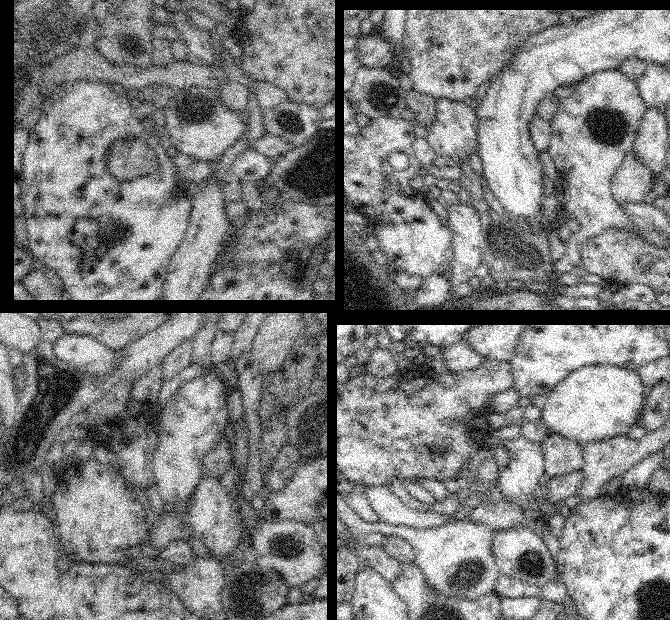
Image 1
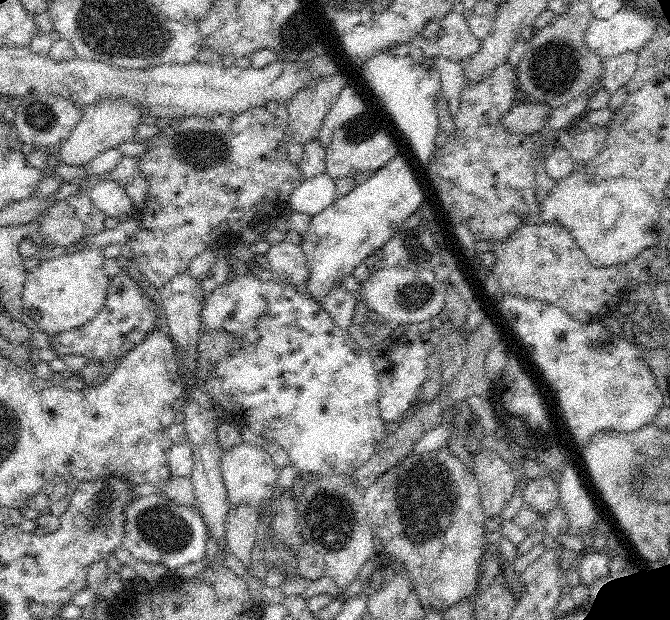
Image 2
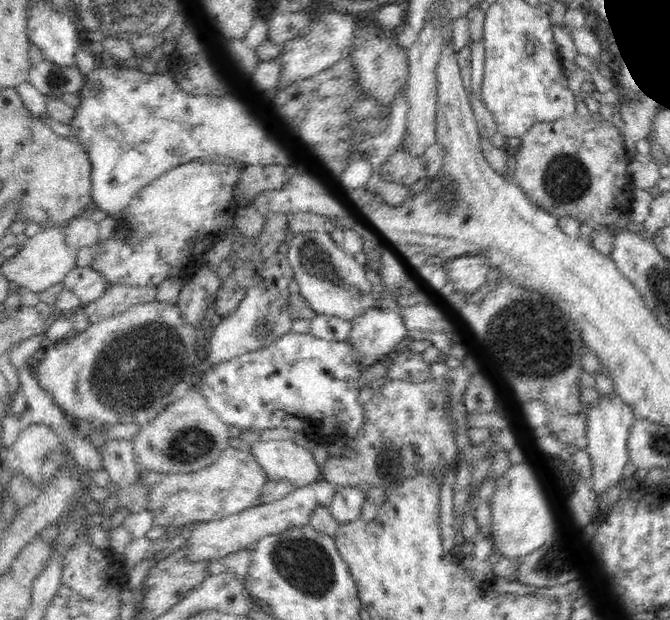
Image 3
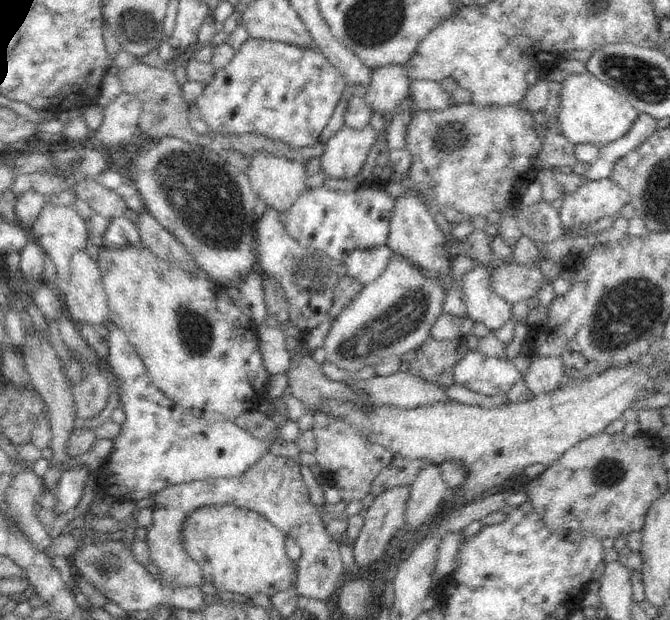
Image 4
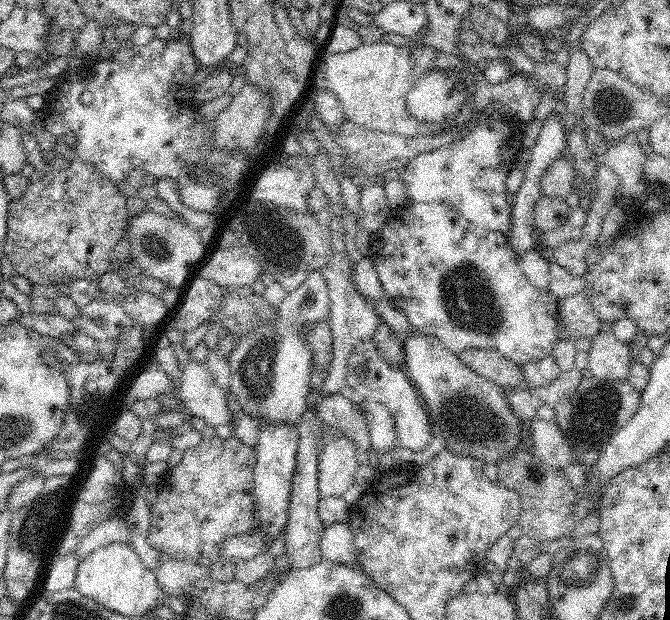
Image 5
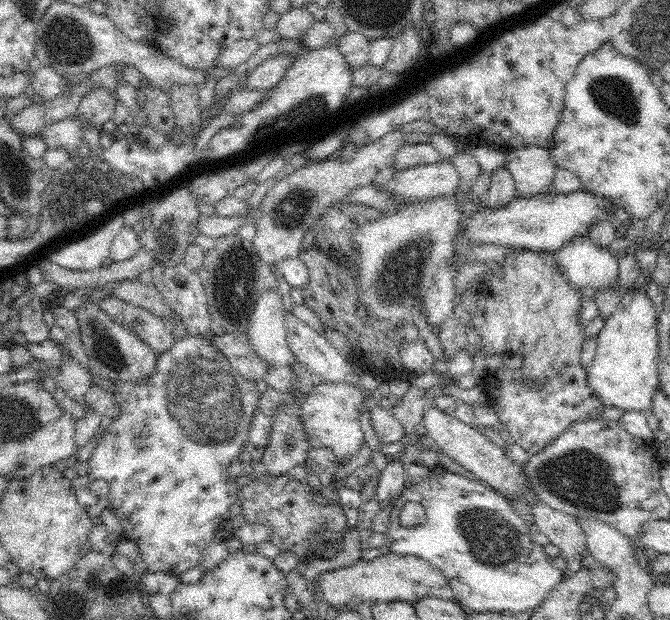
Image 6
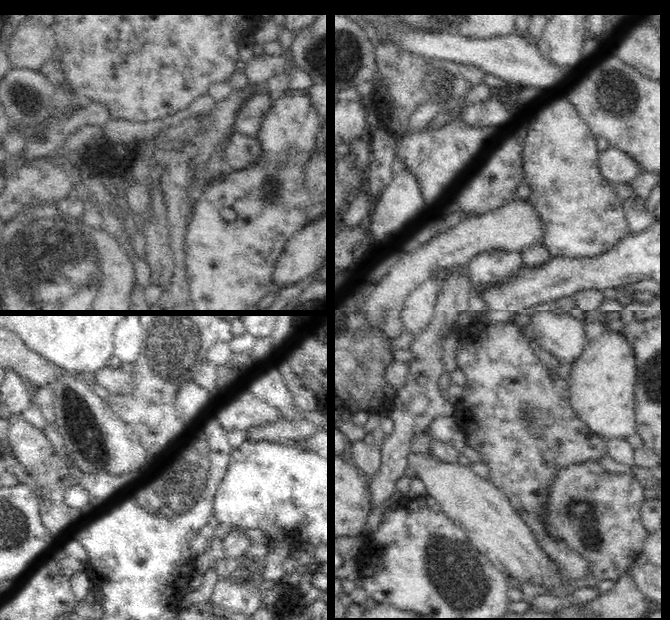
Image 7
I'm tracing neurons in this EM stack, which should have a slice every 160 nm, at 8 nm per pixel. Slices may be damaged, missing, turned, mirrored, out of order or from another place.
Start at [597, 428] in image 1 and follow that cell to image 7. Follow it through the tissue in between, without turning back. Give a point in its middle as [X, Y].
[603, 390]

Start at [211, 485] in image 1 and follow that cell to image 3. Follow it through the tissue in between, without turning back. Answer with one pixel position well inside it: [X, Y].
[490, 213]

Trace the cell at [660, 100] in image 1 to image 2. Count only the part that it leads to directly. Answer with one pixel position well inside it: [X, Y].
[315, 195]

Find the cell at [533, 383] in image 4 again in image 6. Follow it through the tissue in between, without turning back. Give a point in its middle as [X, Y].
[389, 430]

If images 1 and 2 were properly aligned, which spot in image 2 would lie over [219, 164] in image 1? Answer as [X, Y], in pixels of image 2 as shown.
[207, 460]

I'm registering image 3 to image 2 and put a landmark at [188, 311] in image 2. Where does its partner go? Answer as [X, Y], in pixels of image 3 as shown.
[452, 413]

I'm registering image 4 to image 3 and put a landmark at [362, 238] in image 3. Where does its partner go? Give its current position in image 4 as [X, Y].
[399, 383]

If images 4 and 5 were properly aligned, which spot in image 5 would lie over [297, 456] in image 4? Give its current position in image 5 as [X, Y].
[333, 183]

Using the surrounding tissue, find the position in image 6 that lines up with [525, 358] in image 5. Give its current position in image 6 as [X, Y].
[335, 74]

